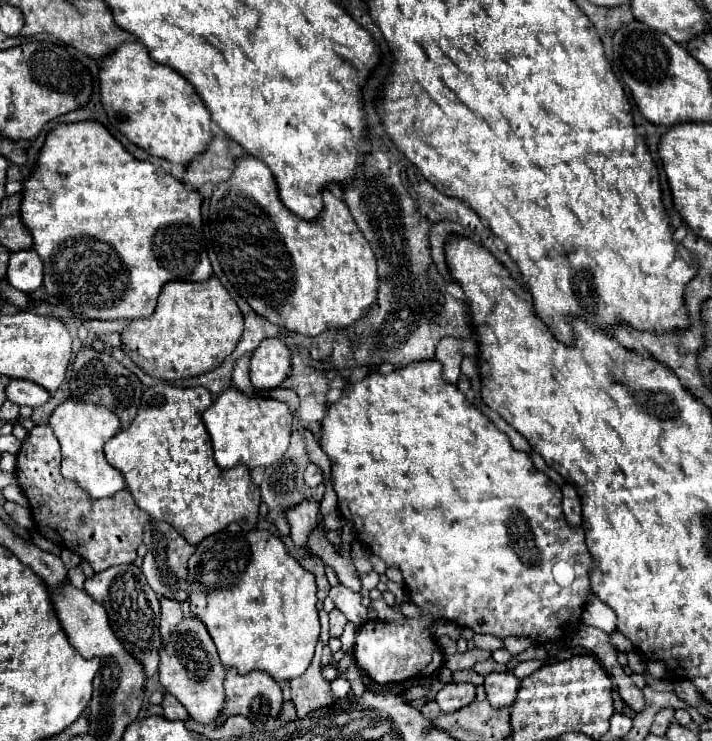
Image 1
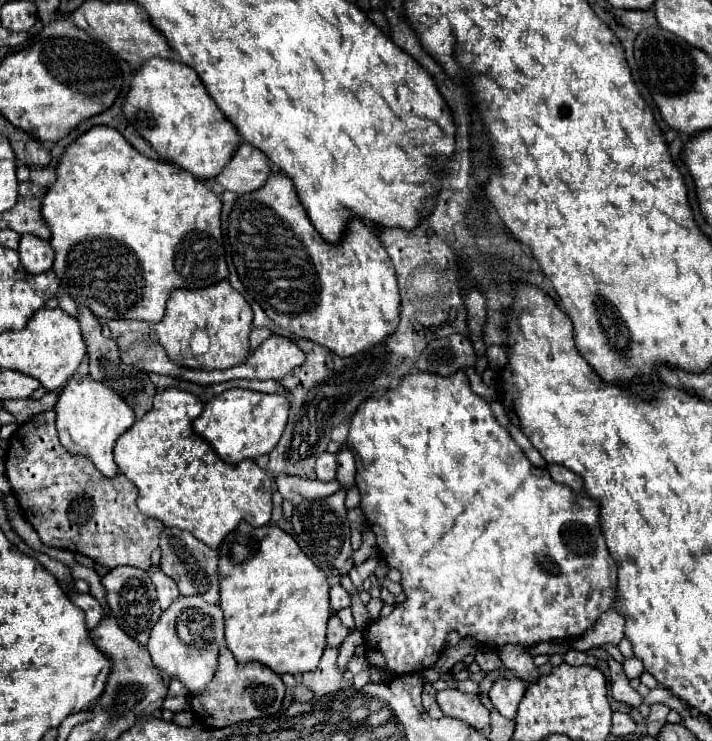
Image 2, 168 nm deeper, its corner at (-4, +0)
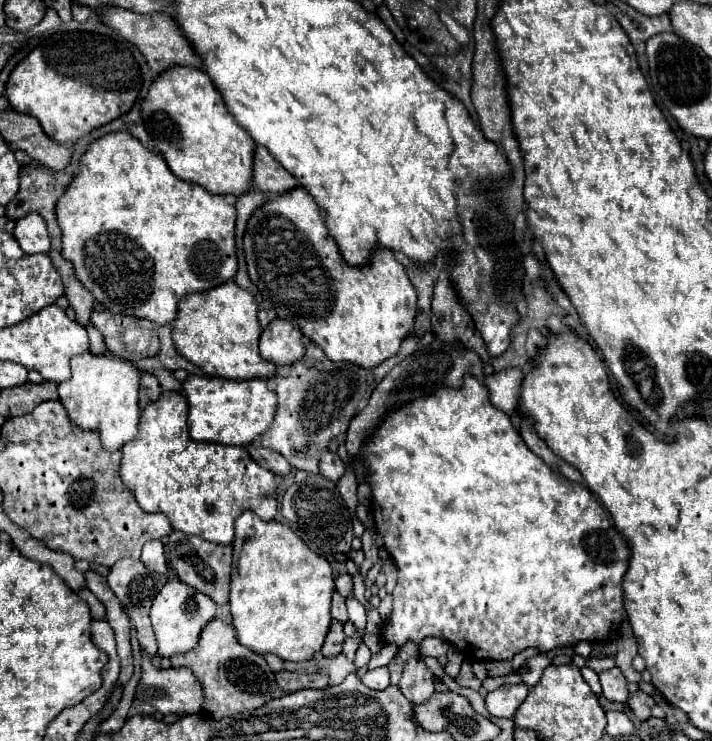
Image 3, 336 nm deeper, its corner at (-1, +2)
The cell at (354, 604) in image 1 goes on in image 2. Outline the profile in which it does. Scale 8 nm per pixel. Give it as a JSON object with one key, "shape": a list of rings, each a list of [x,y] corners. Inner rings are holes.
{"shape":[[[335,584],[335,586],[331,588],[331,608],[333,608],[333,612],[337,612],[337,610],[341,610],[341,608],[347,608],[349,604],[351,604],[349,594],[341,588],[341,584]]]}

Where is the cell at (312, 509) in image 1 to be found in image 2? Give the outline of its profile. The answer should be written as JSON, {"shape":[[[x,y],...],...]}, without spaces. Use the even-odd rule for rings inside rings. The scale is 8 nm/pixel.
{"shape":[[[277,474],[275,482],[277,482],[277,488],[283,494],[283,498],[293,500],[293,504],[299,504],[305,498],[329,496],[329,494],[335,494],[341,488],[337,480],[319,482],[319,480],[297,478],[297,476],[289,476],[289,474]]]}

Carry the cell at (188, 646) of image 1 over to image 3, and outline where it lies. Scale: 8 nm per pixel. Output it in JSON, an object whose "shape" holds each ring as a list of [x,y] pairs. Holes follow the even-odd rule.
{"shape":[[[176,578],[168,580],[166,586],[154,598],[152,610],[150,610],[152,628],[158,640],[158,656],[172,658],[176,654],[192,652],[192,648],[196,648],[196,644],[200,642],[200,632],[204,630],[204,624],[216,618],[216,608],[218,606],[214,604],[214,600],[204,596],[202,592],[196,592],[194,588],[182,584]]]}

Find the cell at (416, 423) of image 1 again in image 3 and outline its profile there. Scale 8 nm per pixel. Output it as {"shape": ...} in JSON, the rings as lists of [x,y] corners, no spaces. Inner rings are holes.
{"shape":[[[464,376],[464,384],[460,388],[440,388],[440,392],[424,396],[424,400],[412,400],[412,404],[404,404],[404,408],[390,412],[364,444],[360,458],[366,470],[372,472],[368,474],[372,478],[366,482],[372,490],[376,532],[382,536],[386,552],[398,568],[398,584],[392,592],[394,610],[382,628],[384,642],[396,644],[400,650],[406,642],[420,646],[420,642],[428,636],[442,636],[470,660],[512,660],[512,656],[524,648],[540,648],[546,652],[580,640],[600,642],[618,636],[618,628],[624,618],[620,582],[628,568],[628,546],[624,544],[624,538],[616,532],[610,514],[588,486],[566,480],[560,472],[552,470],[544,464],[544,460],[530,452],[522,436],[510,424],[510,418],[490,404],[486,388],[474,376]]]}

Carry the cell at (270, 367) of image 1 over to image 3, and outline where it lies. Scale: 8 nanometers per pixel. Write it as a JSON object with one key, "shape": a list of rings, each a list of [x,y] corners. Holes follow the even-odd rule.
{"shape":[[[276,318],[260,334],[260,356],[276,366],[290,366],[304,356],[300,338],[302,334],[294,324]]]}

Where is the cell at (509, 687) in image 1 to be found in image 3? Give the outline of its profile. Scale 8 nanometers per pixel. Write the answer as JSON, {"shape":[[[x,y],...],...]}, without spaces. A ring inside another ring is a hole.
{"shape":[[[510,684],[502,686],[498,690],[492,690],[486,694],[486,708],[492,716],[498,718],[512,718],[516,708],[522,704],[522,700],[528,694],[526,684]]]}

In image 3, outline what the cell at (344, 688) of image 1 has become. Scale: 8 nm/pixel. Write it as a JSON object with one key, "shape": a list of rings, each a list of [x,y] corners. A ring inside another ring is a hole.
{"shape":[[[386,644],[378,654],[372,654],[372,660],[368,664],[368,668],[378,668],[378,666],[386,666],[390,664],[390,660],[396,656],[396,646],[394,644]]]}

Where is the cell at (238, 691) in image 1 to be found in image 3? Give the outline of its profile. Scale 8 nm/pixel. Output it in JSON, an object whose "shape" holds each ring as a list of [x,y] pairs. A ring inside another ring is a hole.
{"shape":[[[218,618],[206,624],[200,636],[200,644],[194,652],[184,656],[172,656],[170,660],[172,668],[190,668],[196,680],[204,686],[204,716],[208,718],[254,712],[272,698],[280,696],[274,672],[268,668],[266,660],[260,654],[240,646],[234,638],[232,626],[224,624]]]}

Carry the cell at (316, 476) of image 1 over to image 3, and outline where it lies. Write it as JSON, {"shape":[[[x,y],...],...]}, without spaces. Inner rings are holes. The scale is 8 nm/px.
{"shape":[[[324,450],[320,456],[320,474],[332,482],[336,482],[344,474],[344,464],[340,462],[338,454]]]}

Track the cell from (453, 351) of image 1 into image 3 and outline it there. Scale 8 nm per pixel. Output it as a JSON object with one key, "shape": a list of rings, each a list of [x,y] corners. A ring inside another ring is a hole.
{"shape":[[[508,368],[484,378],[484,386],[488,388],[490,402],[498,406],[502,412],[512,414],[518,404],[518,392],[522,384],[524,372],[520,368]]]}

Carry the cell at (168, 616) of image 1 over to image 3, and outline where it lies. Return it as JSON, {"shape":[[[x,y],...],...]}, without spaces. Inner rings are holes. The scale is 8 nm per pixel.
{"shape":[[[150,540],[150,542],[146,542],[144,548],[142,548],[140,560],[144,562],[144,566],[146,566],[150,572],[156,572],[156,574],[162,574],[162,576],[170,576],[170,568],[168,568],[168,562],[166,562],[164,546],[162,546],[160,540]]]}

